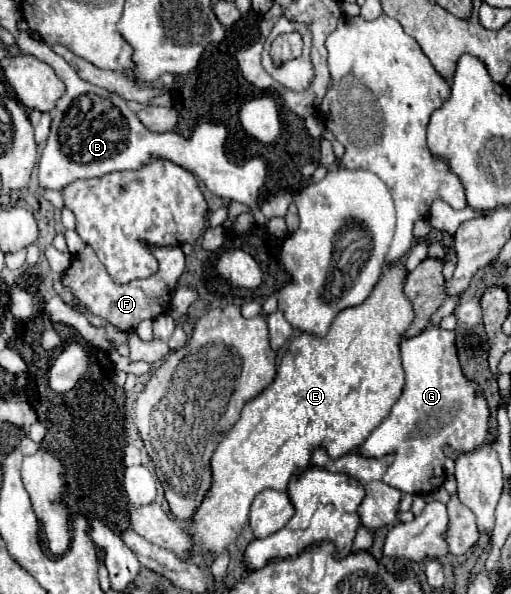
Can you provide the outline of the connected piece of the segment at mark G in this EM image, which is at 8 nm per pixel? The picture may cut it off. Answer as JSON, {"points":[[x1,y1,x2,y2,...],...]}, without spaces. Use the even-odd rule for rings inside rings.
{"points":[[432,326,414,338,404,338,400,342,400,354,406,372,404,392,390,416,372,430,358,452,372,458,394,452,396,458,384,474,384,482,408,494,426,494,440,488,444,482,446,444,462,452,476,450,484,444,490,408,482,386,468,380,462,372,454,330]]}

